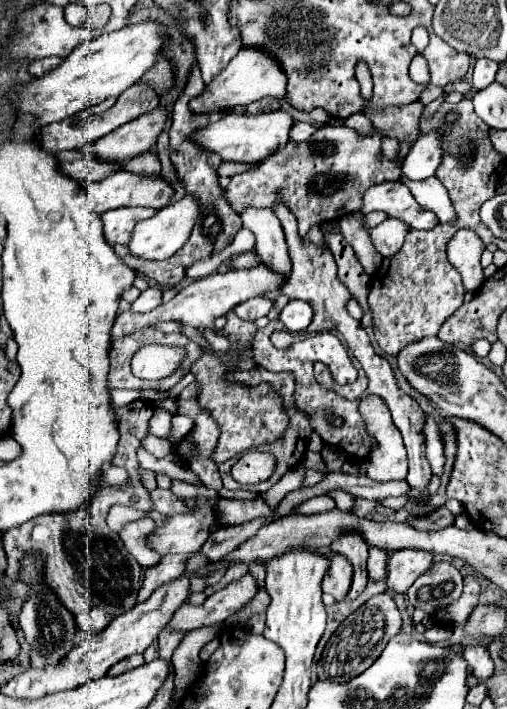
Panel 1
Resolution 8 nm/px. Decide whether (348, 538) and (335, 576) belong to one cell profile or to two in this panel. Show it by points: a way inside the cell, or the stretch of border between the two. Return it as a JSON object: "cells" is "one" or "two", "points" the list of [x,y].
{"cells":"two","points":[[330,546],[334,552],[346,557],[350,561],[351,567],[353,567],[354,575],[350,591],[347,593],[347,599]]}

